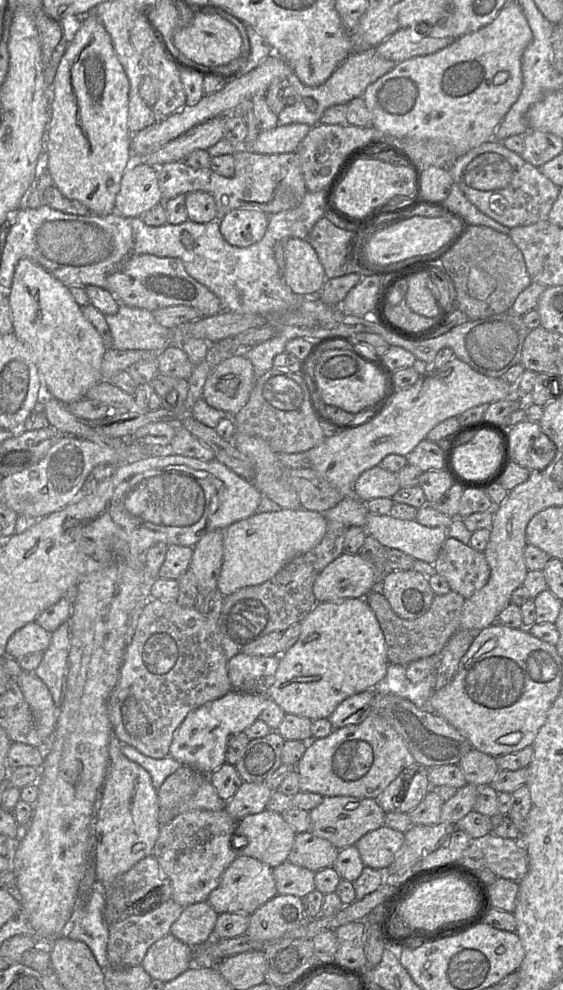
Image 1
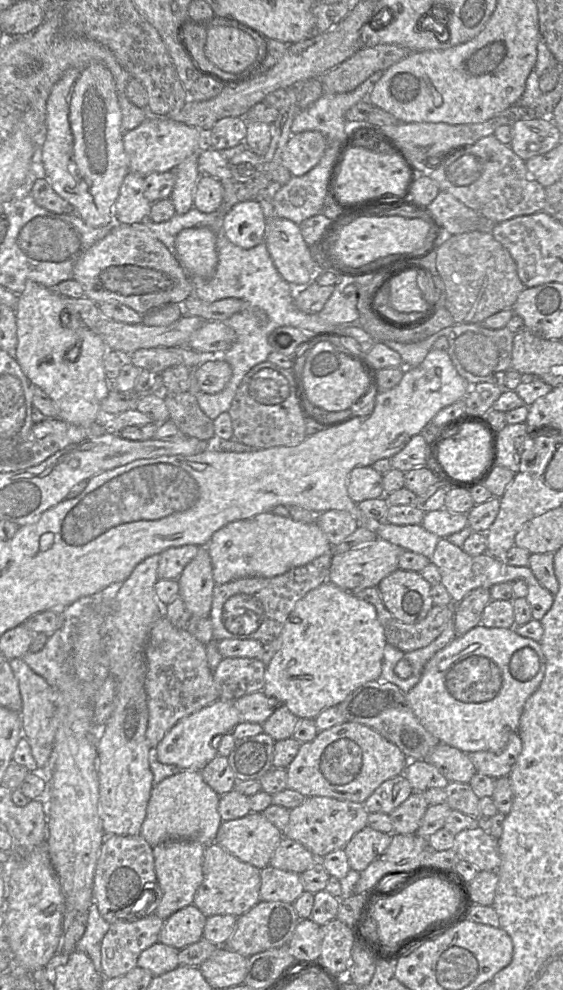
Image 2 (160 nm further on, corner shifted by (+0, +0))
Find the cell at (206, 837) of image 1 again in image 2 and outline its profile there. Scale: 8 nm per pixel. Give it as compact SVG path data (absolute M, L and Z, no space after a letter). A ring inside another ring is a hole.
M191 840L165 841L153 847L154 867L162 898L154 915L162 920L178 910L192 905L195 893L203 880L203 855L205 845Z

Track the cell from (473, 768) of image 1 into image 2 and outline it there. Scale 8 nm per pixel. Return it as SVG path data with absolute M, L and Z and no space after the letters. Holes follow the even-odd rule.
M439 743L423 760L435 766L449 782L468 783L476 773L467 753L444 743Z

